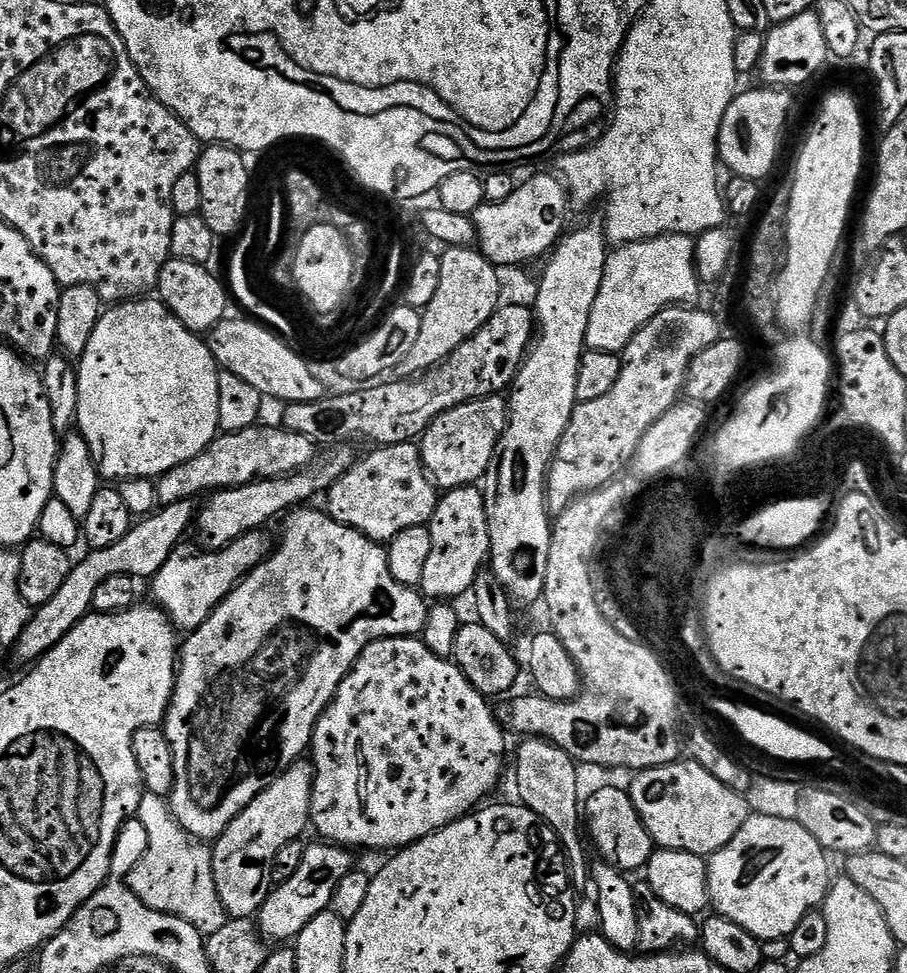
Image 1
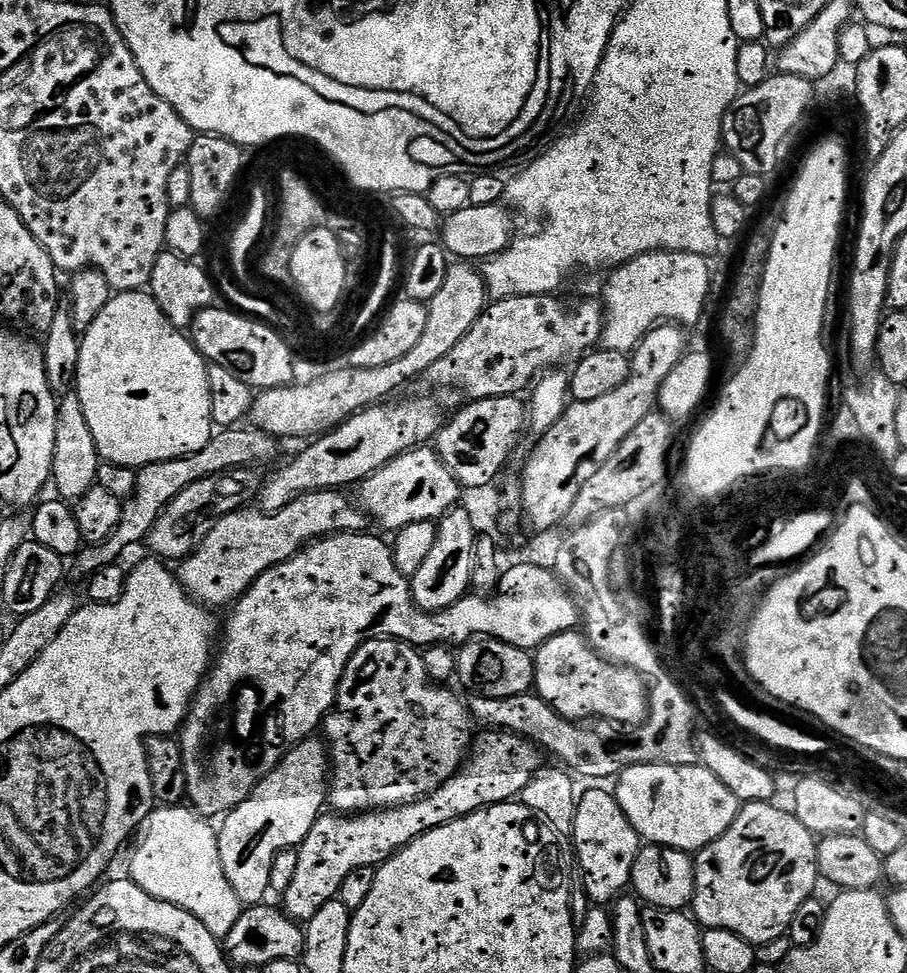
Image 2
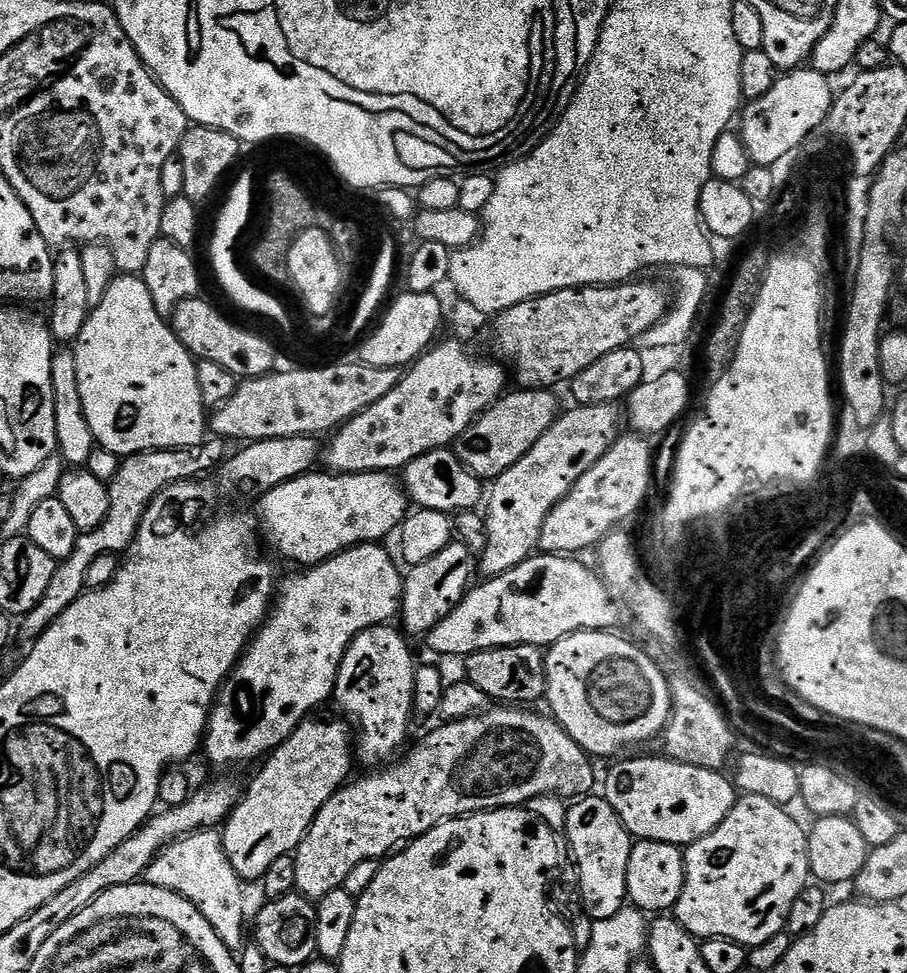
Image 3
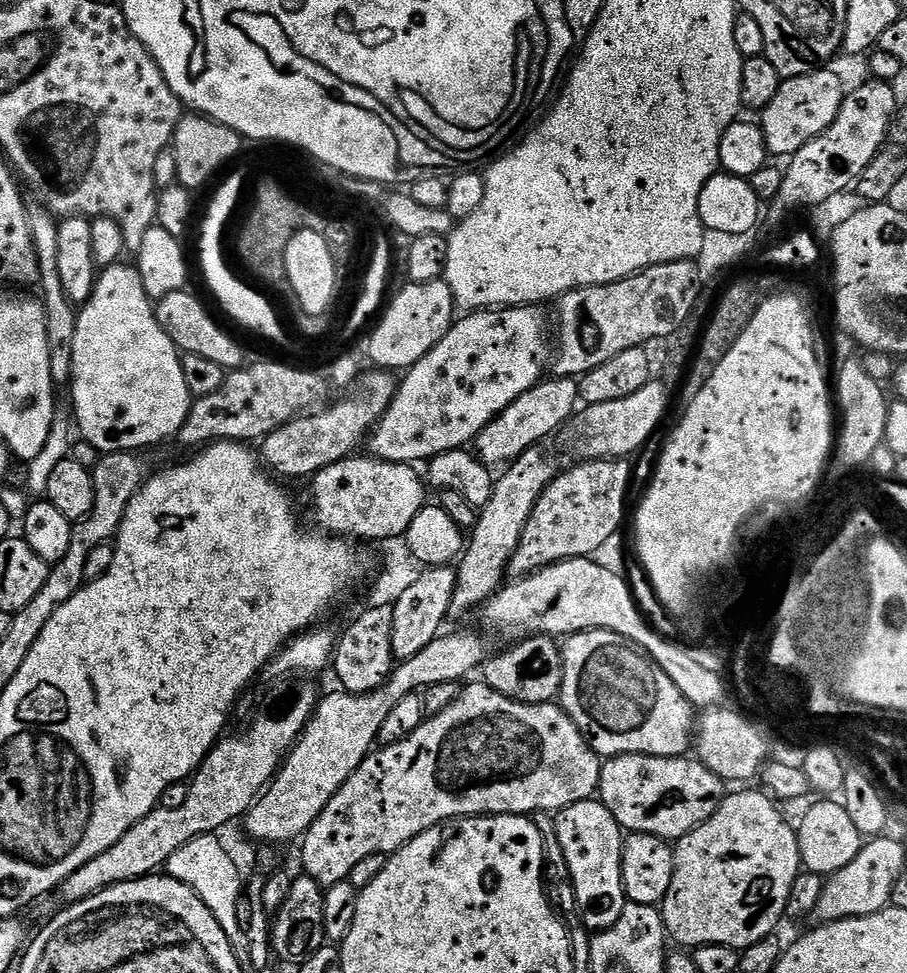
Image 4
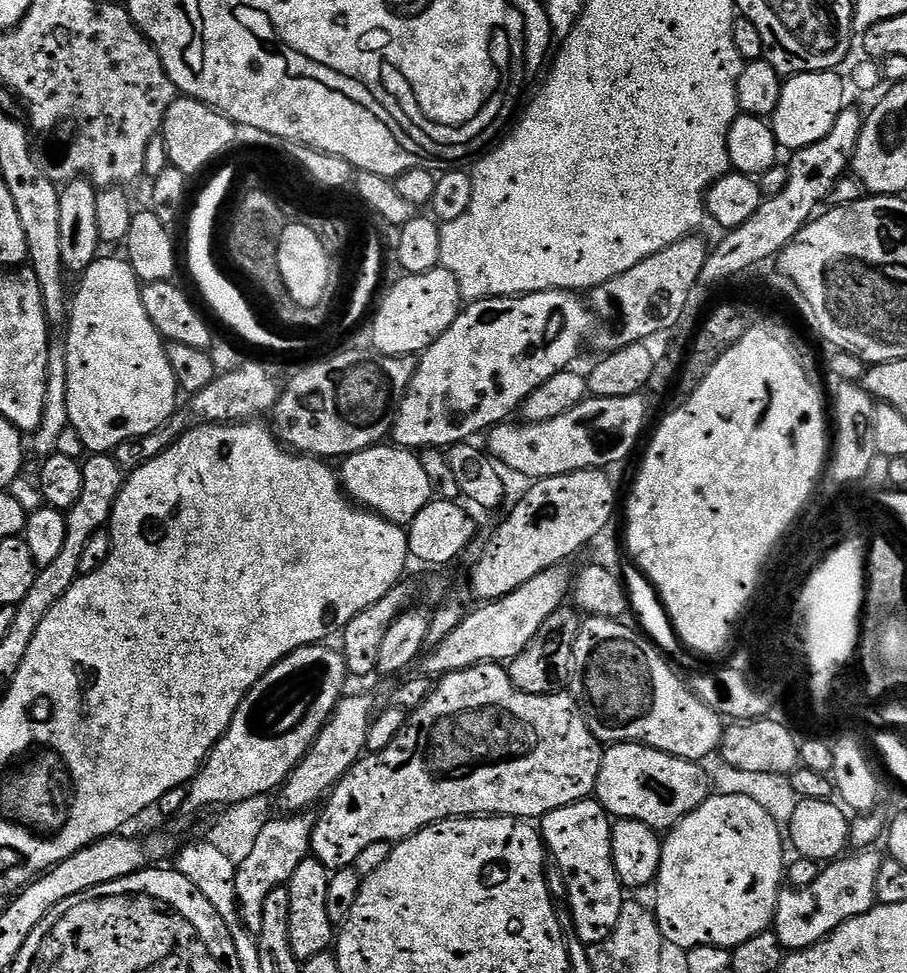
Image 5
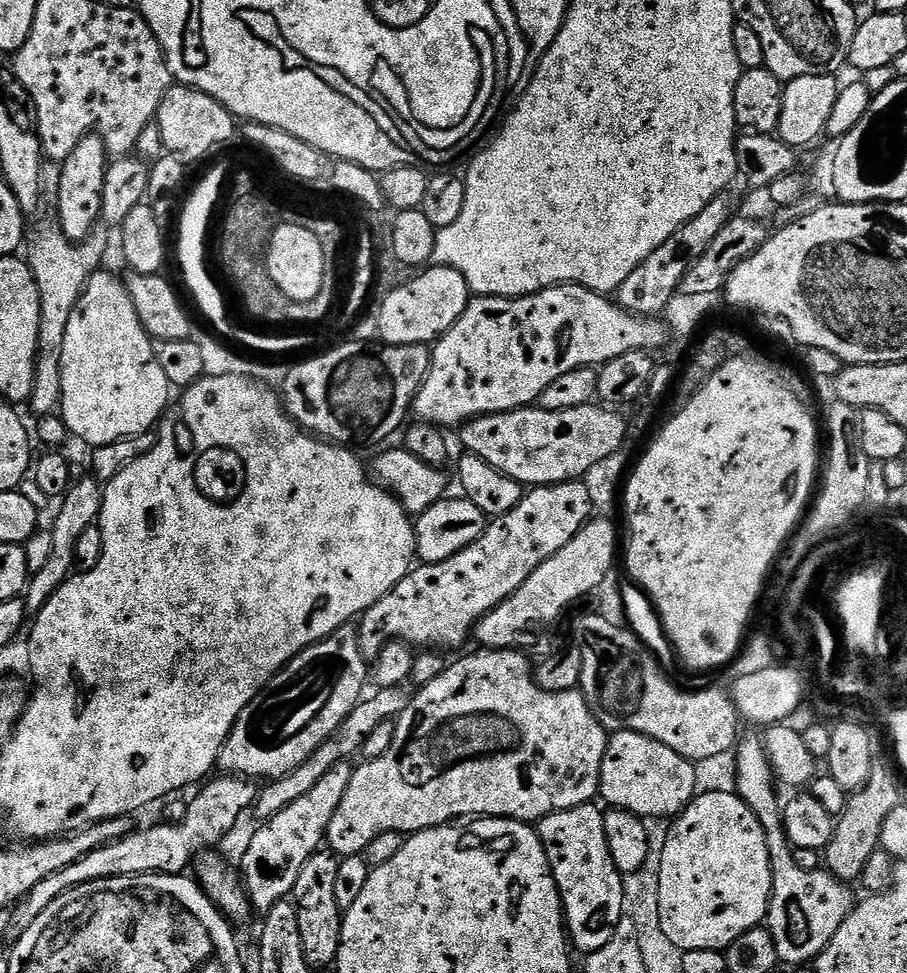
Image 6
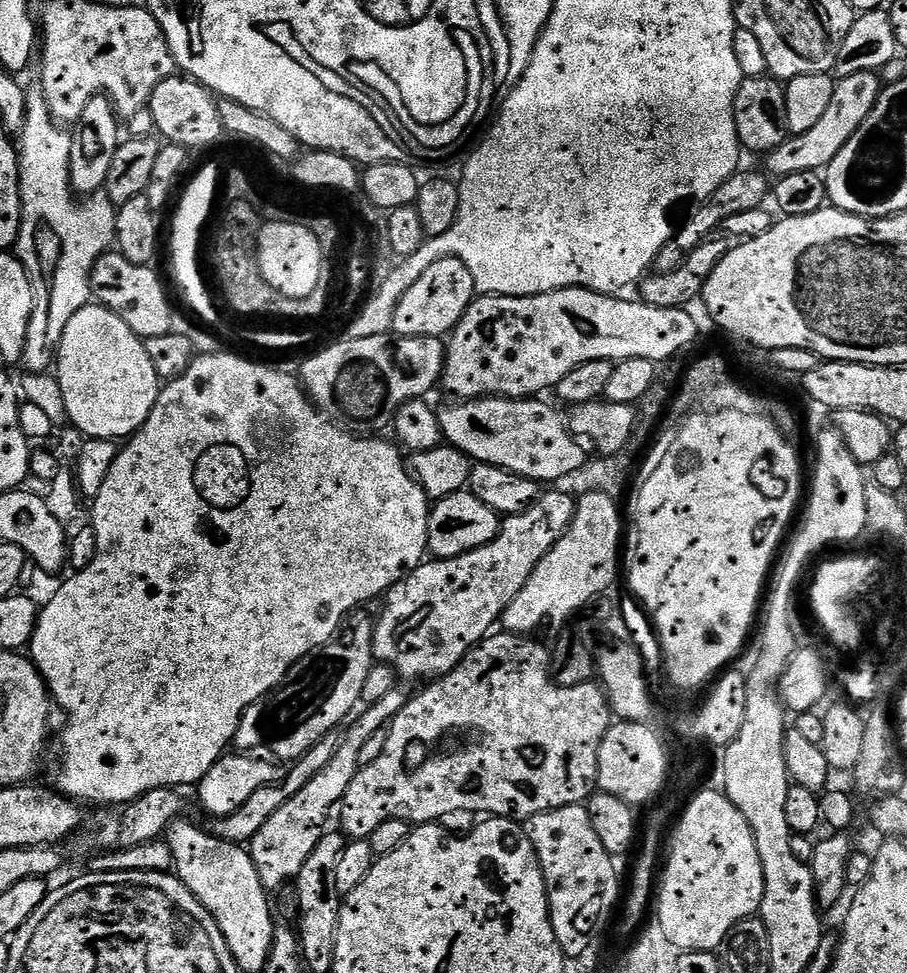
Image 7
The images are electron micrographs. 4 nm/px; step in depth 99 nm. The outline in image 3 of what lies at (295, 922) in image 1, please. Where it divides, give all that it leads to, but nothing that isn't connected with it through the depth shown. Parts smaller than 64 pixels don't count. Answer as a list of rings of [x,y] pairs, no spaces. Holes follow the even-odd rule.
[[[492,706],[465,720],[441,723],[441,728],[418,741],[416,748],[409,747],[403,753],[404,760],[397,759],[379,770],[369,771],[361,780],[345,783],[328,799],[326,806],[322,806],[304,835],[304,841],[296,847],[295,891],[310,901],[319,902],[334,889],[343,888],[354,866],[387,857],[405,842],[417,840],[443,820],[455,820],[457,816],[471,816],[473,812],[494,808],[524,806],[539,796],[583,798],[589,795],[595,784],[597,787],[598,776],[596,780],[588,753],[580,749],[578,742],[574,742],[574,738],[570,738],[551,715],[539,716],[528,711],[532,710],[520,706]]]

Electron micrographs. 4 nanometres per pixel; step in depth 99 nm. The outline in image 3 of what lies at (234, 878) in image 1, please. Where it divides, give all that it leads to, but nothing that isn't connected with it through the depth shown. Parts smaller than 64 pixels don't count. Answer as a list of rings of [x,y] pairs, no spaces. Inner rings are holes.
[[[320,715],[307,716],[296,727],[294,734],[286,738],[286,742],[282,742],[273,752],[268,753],[266,759],[259,765],[260,773],[249,782],[248,788],[246,784],[246,791],[241,795],[240,803],[223,825],[224,853],[230,858],[230,866],[234,866],[241,881],[259,881],[266,874],[266,870],[270,870],[270,865],[274,861],[295,853],[296,847],[304,841],[304,835],[312,827],[322,806],[326,806],[328,799],[335,792],[339,792],[353,775],[351,774],[352,760],[354,764],[353,725],[344,718],[331,720],[328,716]]]

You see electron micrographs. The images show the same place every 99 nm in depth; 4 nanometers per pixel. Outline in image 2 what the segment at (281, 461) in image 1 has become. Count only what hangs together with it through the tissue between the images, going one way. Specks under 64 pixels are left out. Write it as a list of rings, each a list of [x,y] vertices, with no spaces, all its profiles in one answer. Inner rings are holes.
[[[251,426],[226,428],[217,431],[212,441],[194,454],[166,462],[154,462],[139,469],[134,490],[124,501],[122,522],[118,524],[118,530],[114,530],[114,534],[110,534],[110,538],[106,538],[100,544],[81,547],[74,560],[77,574],[81,578],[92,576],[98,570],[102,570],[102,566],[117,563],[121,559],[120,555],[127,548],[132,548],[135,544],[143,545],[148,539],[148,532],[154,526],[154,522],[158,522],[166,506],[174,502],[174,498],[178,498],[178,494],[182,494],[186,486],[207,476],[219,476],[220,473],[229,472],[232,468],[251,468],[268,464],[280,452],[276,444],[279,444],[277,437],[270,435],[269,432],[263,432],[261,428]]]

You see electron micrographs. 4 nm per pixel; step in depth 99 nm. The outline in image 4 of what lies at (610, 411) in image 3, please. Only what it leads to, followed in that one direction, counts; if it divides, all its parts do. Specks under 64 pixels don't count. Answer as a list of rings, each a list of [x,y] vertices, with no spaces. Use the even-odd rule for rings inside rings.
[[[540,446],[526,450],[503,469],[504,477],[493,483],[490,502],[479,509],[475,527],[471,529],[470,539],[458,560],[449,617],[464,616],[475,608],[477,611],[505,583],[508,563],[520,544],[522,530],[526,530],[526,522],[542,490],[558,475],[555,458],[544,450]]]

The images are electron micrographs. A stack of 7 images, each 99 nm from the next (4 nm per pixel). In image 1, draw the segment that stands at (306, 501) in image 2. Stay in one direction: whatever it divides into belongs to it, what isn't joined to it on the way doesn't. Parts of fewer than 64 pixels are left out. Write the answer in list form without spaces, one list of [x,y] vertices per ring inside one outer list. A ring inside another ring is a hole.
[[[264,530],[247,532],[225,548],[199,550],[189,556],[183,550],[172,552],[166,566],[162,566],[162,570],[151,577],[151,599],[181,633],[193,632],[202,626],[202,622],[206,622],[206,618],[210,618],[212,611],[234,591],[236,585],[272,553],[274,540],[266,533]]]

